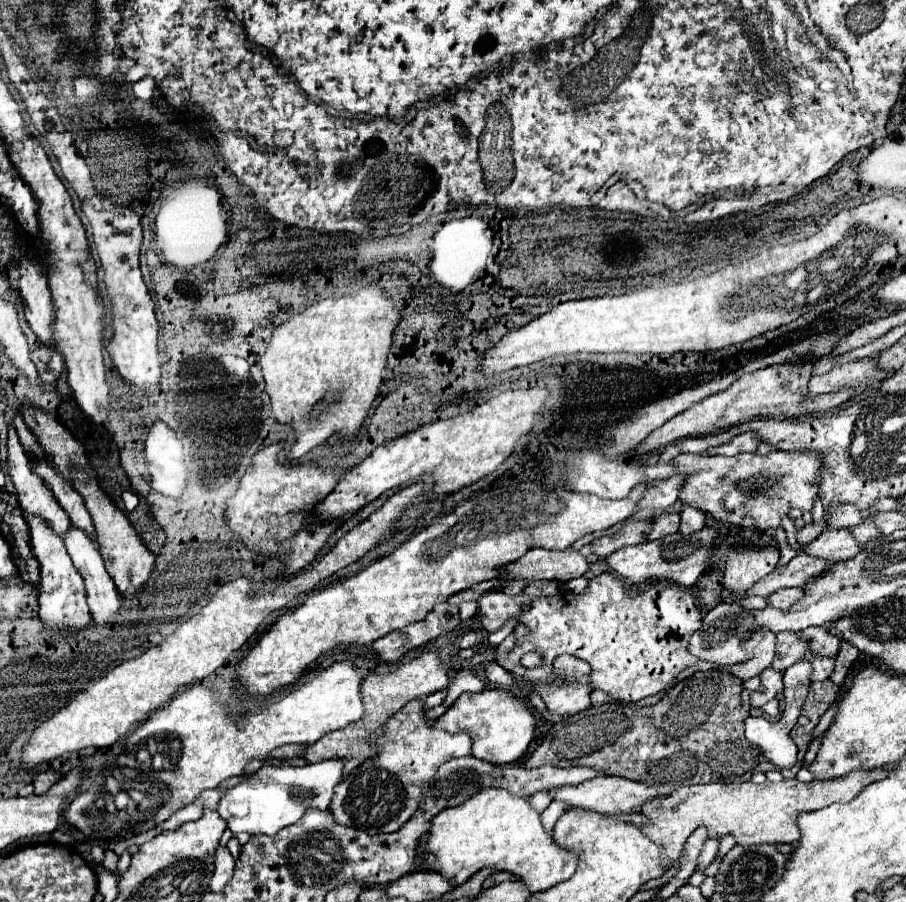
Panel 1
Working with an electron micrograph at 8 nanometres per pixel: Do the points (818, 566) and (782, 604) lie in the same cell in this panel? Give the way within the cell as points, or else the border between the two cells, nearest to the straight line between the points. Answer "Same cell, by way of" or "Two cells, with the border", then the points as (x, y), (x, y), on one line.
Two cells, with the border (766, 597), (769, 596), (769, 594), (773, 594), (773, 592), (776, 592), (780, 589), (803, 587)

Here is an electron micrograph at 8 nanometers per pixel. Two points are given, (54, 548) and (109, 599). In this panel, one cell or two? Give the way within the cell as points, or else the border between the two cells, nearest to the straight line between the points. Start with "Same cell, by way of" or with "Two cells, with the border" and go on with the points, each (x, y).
Two cells, with the border (62, 537), (65, 548), (73, 561), (73, 566), (83, 577), (87, 604), (89, 605), (90, 613), (92, 613), (92, 619)

